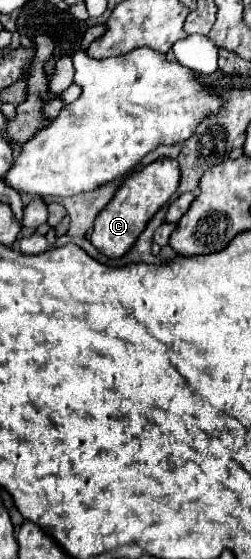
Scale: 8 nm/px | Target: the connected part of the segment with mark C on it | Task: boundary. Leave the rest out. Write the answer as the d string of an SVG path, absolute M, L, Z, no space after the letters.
M157 160L143 170L127 176L113 196L113 200L97 214L95 228L89 236L91 244L103 252L109 258L121 258L131 250L139 234L145 230L147 222L153 218L153 214L173 196L173 192L179 186L179 166L175 160Z

